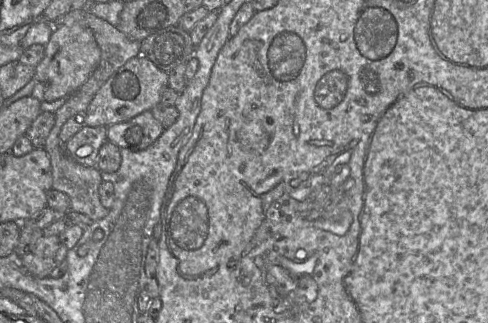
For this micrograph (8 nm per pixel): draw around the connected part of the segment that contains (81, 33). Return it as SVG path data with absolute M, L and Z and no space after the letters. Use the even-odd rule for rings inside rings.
M80 24L53 25L54 31L45 45L45 55L35 67L34 78L46 85L44 100L48 102L68 97L77 91L99 65L101 50L94 34L87 26Z

